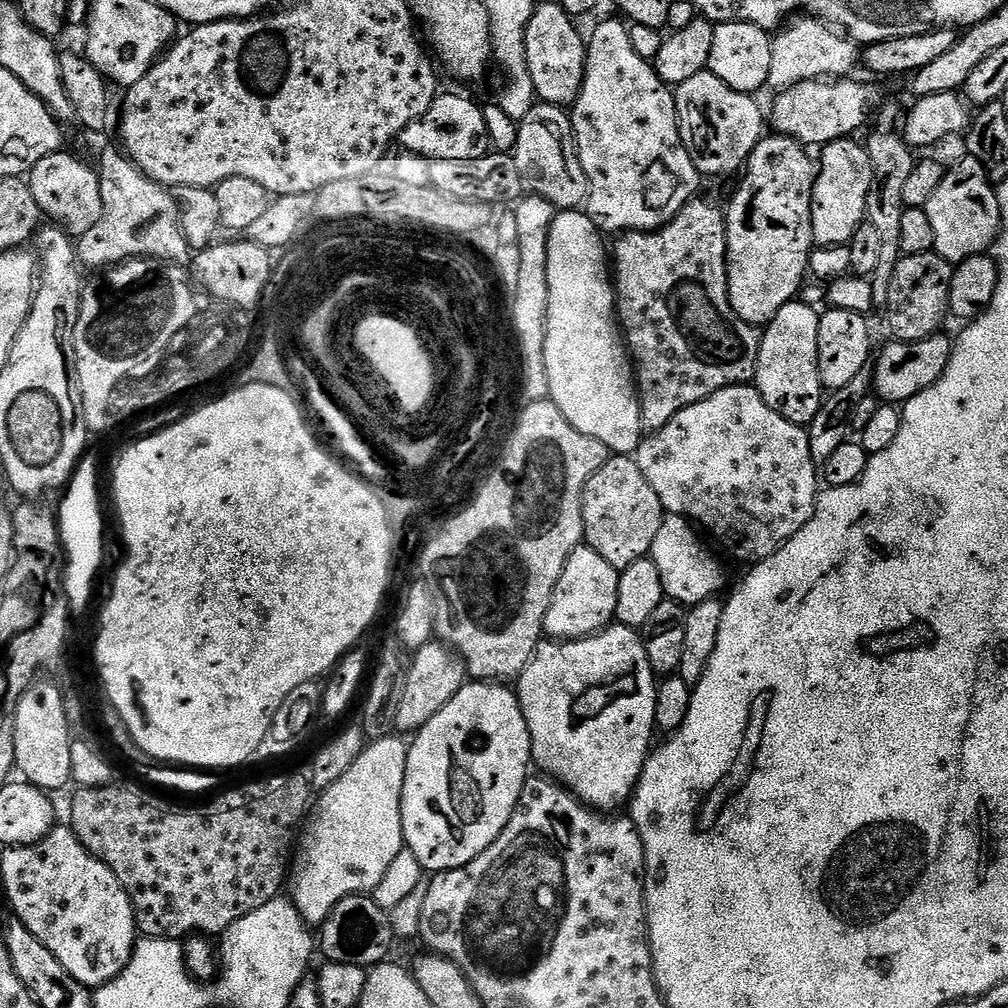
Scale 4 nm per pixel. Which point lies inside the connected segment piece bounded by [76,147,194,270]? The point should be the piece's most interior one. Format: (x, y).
(139, 220)

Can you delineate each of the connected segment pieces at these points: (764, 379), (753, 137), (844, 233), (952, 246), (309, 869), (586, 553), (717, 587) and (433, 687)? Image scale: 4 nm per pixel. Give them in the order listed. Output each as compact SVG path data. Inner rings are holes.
M803 299L792 300L763 329L760 337L760 349L758 350L758 366L756 367L756 379L754 386L762 394L762 398L782 418L801 426L811 424L814 417L818 414L822 403L822 385L818 374L818 322L820 312L812 309L810 305L803 304Z
M707 70L694 74L694 78L686 78L686 82L675 89L674 95L680 137L696 169L705 177L739 173L765 135L765 109L763 112L749 93L726 86L726 82Z
M845 138L823 145L824 152L818 156L816 185L812 191L812 239L821 248L830 246L847 246L851 244L854 234L865 223L868 214L868 195L872 181L872 163L868 157L868 149L859 139Z
M965 155L963 159L945 171L942 182L938 182L938 190L934 190L924 208L934 229L934 251L954 266L985 255L1000 234L1000 197L997 189L973 156Z
M396 734L371 741L358 758L358 762L354 762L354 766L350 766L350 770L346 770L346 774L342 774L342 778L338 778L334 786L319 793L320 801L317 804L315 801L299 833L298 843L290 861L290 875L286 881L287 891L292 891L292 905L300 911L305 924L324 924L334 906L338 906L338 902L348 896L375 893L375 888L387 878L388 871L395 866L400 851L405 851L400 803L402 782L406 778L408 746L409 741Z
M587 546L575 548L552 591L544 619L544 636L556 642L581 640L609 627L616 620L619 581L620 572L602 554Z
M665 515L662 526L658 526L658 538L654 538L650 553L650 558L658 566L658 574L662 574L665 597L685 606L719 597L724 588L724 568L716 561L715 554L700 541L699 535L701 533L691 520L685 520L683 516Z
M433 642L415 649L412 665L407 676L403 677L396 715L395 731L400 734L415 734L419 732L458 690L466 683L466 669L464 660L456 651L443 642ZM408 732L408 733L404 733Z

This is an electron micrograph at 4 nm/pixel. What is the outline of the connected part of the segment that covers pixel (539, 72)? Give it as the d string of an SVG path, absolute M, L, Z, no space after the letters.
M540 2L530 18L530 26L526 26L526 62L536 95L543 103L571 106L582 90L588 49L585 37L580 37L576 24L577 21L562 10L562 6L555 2Z

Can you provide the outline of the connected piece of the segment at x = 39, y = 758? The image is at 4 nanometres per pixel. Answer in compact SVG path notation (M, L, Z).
M33 682L22 694L14 714L14 758L15 771L21 772L27 783L43 788L49 794L56 794L59 788L72 784L70 774L70 750L74 735L68 727L70 721L63 709L63 698L55 683Z

